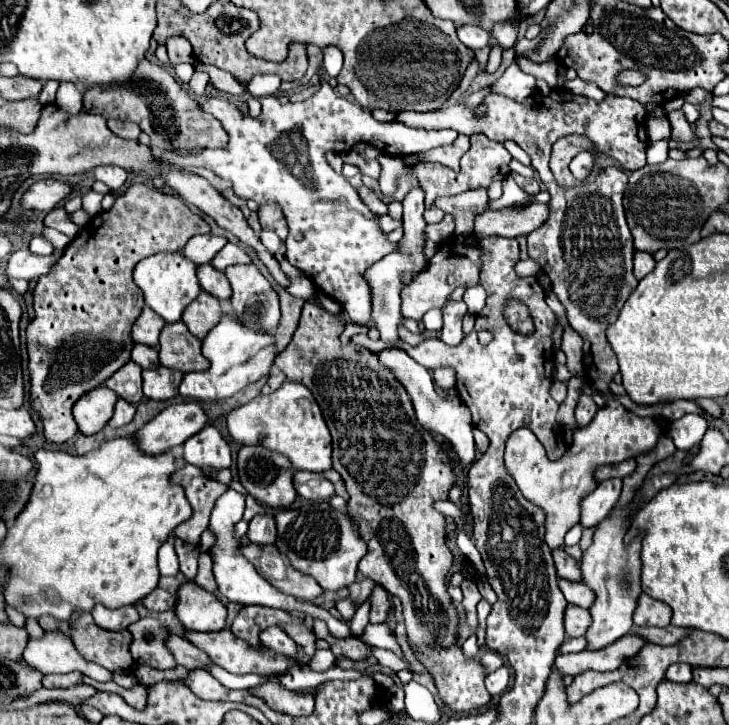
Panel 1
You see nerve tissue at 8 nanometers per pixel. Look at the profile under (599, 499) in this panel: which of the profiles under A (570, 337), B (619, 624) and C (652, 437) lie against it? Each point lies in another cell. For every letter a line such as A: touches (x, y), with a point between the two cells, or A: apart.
A: apart
B: touches (604, 517)
C: touches (582, 498)

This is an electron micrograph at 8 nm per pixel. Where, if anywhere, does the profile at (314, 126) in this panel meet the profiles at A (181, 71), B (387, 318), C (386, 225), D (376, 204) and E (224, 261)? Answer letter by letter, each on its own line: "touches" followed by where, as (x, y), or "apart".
A: touches (190, 78)
B: touches (367, 282)
C: touches (378, 226)
D: touches (364, 203)
E: apart

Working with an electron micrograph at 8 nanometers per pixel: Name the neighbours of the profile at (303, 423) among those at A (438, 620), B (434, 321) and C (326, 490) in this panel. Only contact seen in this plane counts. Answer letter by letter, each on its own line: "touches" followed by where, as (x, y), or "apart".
A: touches (321, 413)
B: apart
C: touches (308, 470)

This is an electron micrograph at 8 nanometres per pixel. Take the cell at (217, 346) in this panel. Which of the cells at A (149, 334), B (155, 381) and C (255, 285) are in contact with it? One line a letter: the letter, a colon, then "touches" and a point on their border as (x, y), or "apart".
A: apart
B: touches (180, 383)
C: touches (247, 326)

